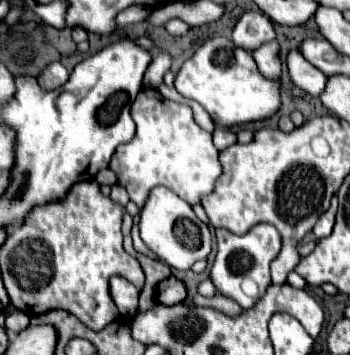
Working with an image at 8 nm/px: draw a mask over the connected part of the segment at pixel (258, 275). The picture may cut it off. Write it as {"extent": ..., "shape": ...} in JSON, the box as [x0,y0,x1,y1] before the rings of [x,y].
{"extent":[212,223,280,309],"shape":[[[258,223],[244,235],[234,235],[228,229],[216,229],[218,239],[218,255],[212,265],[212,281],[218,289],[218,293],[232,297],[238,301],[244,309],[250,309],[268,289],[270,285],[270,263],[280,253],[280,233],[274,229],[274,225]]]}

